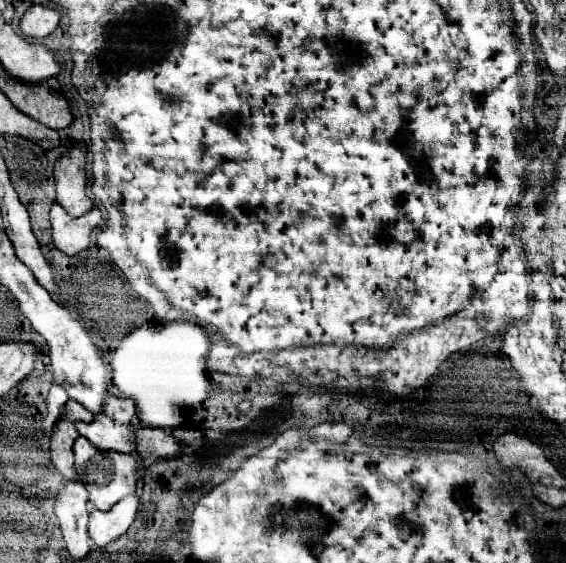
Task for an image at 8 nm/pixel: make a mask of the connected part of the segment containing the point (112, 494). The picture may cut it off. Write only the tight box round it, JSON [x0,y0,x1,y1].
[73,436,141,510]

